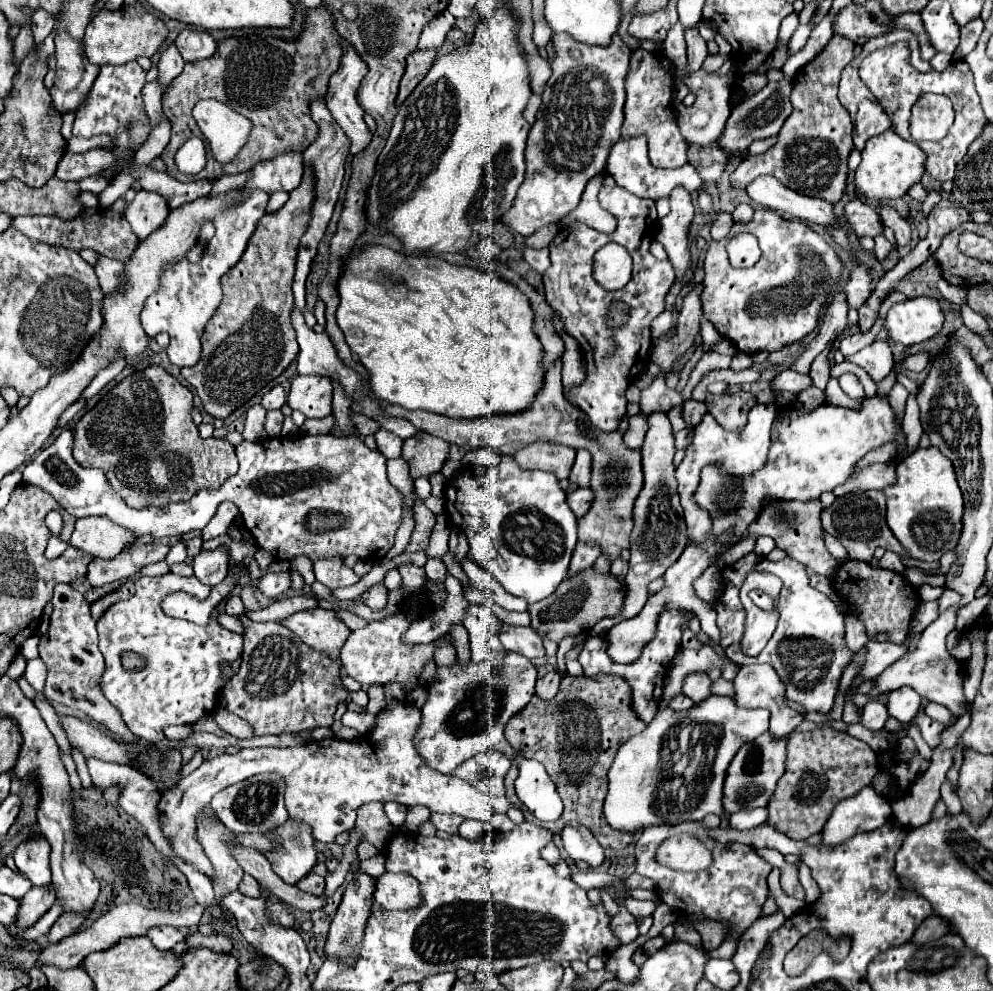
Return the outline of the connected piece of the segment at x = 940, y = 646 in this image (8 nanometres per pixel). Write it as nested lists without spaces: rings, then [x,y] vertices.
[[[956,605],[956,607],[950,607],[948,611],[944,611],[944,613],[940,613],[938,615],[938,619],[934,621],[934,623],[930,623],[924,631],[922,631],[922,639],[920,639],[920,643],[918,643],[918,647],[916,647],[916,651],[912,651],[912,653],[906,653],[904,657],[900,657],[894,665],[890,665],[878,679],[876,679],[876,685],[874,685],[874,689],[872,689],[872,693],[870,695],[880,695],[880,693],[886,693],[886,691],[894,691],[894,689],[898,689],[898,687],[904,687],[904,685],[908,685],[908,687],[912,687],[912,689],[916,689],[922,697],[926,697],[926,699],[930,699],[930,701],[934,701],[934,703],[940,703],[940,705],[944,705],[944,707],[948,707],[952,713],[954,713],[954,717],[962,717],[964,713],[970,713],[972,709],[970,709],[970,703],[966,701],[966,697],[964,697],[964,691],[962,691],[962,683],[964,683],[964,673],[962,673],[962,669],[960,669],[960,665],[954,661],[954,659],[950,659],[950,655],[948,655],[948,651],[946,651],[946,635],[954,629],[954,623],[956,623],[956,609],[958,609],[960,605]]]

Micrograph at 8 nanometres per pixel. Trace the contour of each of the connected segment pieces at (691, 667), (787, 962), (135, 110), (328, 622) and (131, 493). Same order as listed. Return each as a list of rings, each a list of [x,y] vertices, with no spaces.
[[[704,643],[700,649],[680,649],[670,665],[668,677],[664,679],[662,697],[658,701],[658,711],[668,709],[670,701],[682,693],[682,683],[690,673],[708,671],[710,667],[722,669],[722,665],[724,665],[724,659],[714,651],[710,643]]]
[[[812,931],[806,935],[784,959],[784,971],[788,975],[800,975],[808,969],[808,965],[820,955],[828,953],[834,961],[842,961],[850,951],[850,941],[832,939],[824,931]]]
[[[136,61],[124,65],[102,65],[98,79],[86,95],[86,103],[76,111],[72,135],[82,135],[86,139],[108,135],[114,141],[114,153],[136,153],[148,141],[152,129],[142,101],[144,85],[146,71]]]
[[[320,607],[292,613],[290,617],[282,619],[282,625],[298,635],[308,647],[324,651],[332,657],[340,655],[340,649],[350,635],[350,629],[336,619],[334,611],[326,611]]]
[[[152,365],[144,371],[136,371],[134,375],[126,377],[124,381],[120,381],[110,393],[106,393],[74,427],[74,433],[76,433],[76,441],[74,441],[74,457],[78,459],[80,465],[84,467],[100,467],[106,471],[106,477],[110,479],[110,485],[114,487],[114,491],[118,495],[122,495],[122,499],[134,507],[134,509],[146,509],[146,507],[166,507],[170,503],[180,503],[180,501],[186,501],[190,499],[192,495],[196,495],[200,489],[214,489],[214,487],[220,487],[228,477],[232,477],[236,471],[238,471],[238,457],[234,455],[234,445],[226,439],[202,439],[200,433],[198,433],[198,427],[194,425],[192,421],[192,409],[194,409],[194,397],[190,393],[188,387],[184,387],[176,377],[172,377],[170,373],[166,373],[162,367],[158,365]]]

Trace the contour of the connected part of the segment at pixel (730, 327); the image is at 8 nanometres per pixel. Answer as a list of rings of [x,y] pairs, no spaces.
[[[756,209],[754,217],[748,225],[734,225],[730,229],[730,235],[738,233],[752,233],[762,249],[760,261],[754,267],[748,269],[734,269],[728,263],[726,243],[722,241],[710,241],[706,259],[704,259],[704,317],[714,323],[718,333],[734,343],[734,347],[742,353],[758,353],[758,351],[778,351],[784,345],[796,343],[810,335],[818,327],[818,319],[832,295],[832,291],[838,287],[838,281],[842,277],[844,265],[836,251],[804,221],[788,221],[782,219],[772,209]]]

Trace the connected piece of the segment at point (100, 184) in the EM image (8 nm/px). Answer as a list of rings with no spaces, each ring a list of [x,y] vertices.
[[[92,175],[90,179],[80,179],[78,181],[78,185],[80,185],[80,189],[82,191],[92,191],[92,193],[102,193],[104,191],[104,187],[108,185],[108,181],[106,179],[102,179],[102,177],[96,177],[96,175]]]

